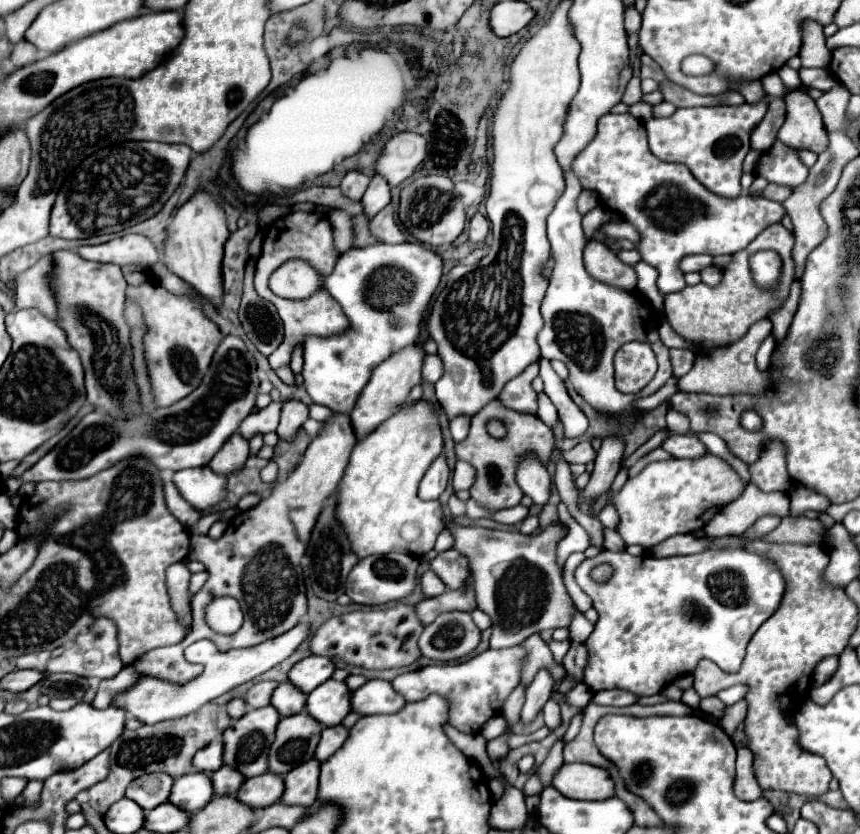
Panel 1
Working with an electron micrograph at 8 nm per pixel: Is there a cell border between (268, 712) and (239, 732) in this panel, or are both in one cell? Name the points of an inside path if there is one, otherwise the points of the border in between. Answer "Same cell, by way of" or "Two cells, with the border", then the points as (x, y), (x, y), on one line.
Same cell, by way of (251, 717)

